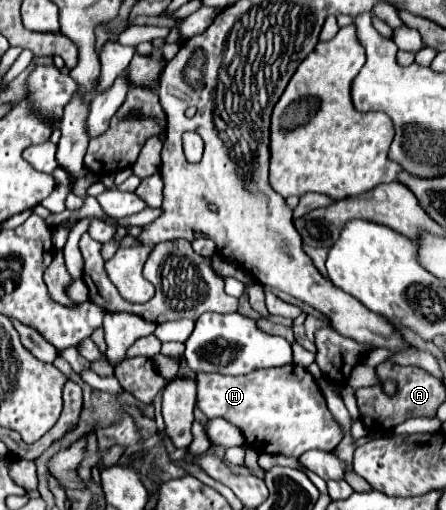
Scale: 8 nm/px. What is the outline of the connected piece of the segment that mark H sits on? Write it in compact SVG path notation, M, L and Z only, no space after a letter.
M295 364L273 368L273 370L255 370L247 376L221 376L221 374L197 374L197 406L203 410L207 418L225 418L235 424L245 436L247 444L253 444L259 452L269 454L285 454L299 458L307 450L325 450L331 452L343 440L343 430L329 412L325 398L313 380L313 376L301 368L301 376L297 376Z

